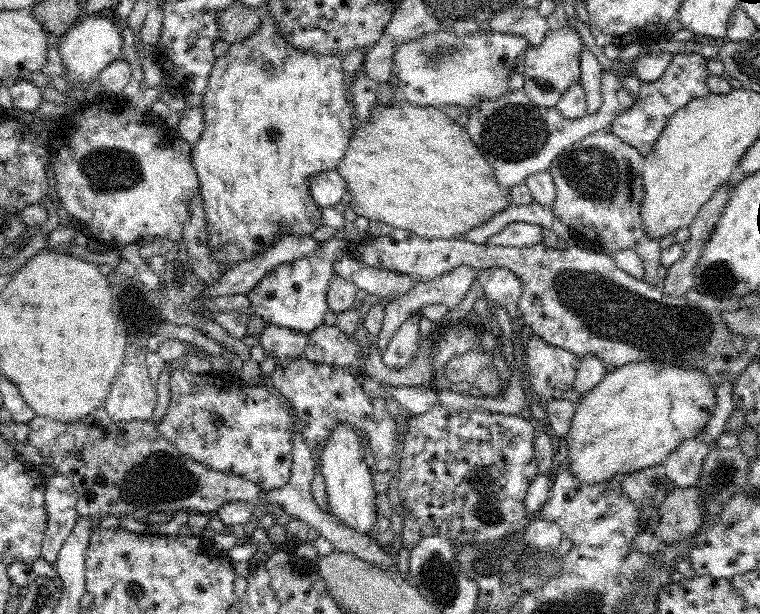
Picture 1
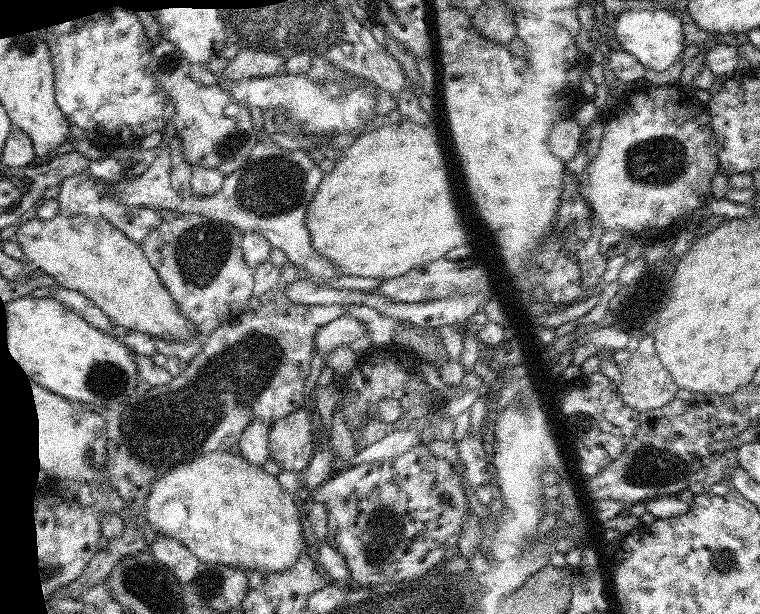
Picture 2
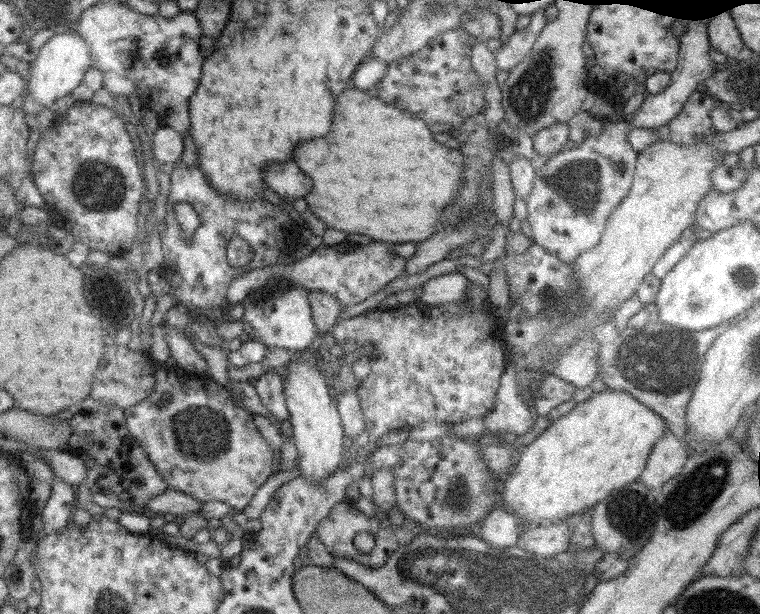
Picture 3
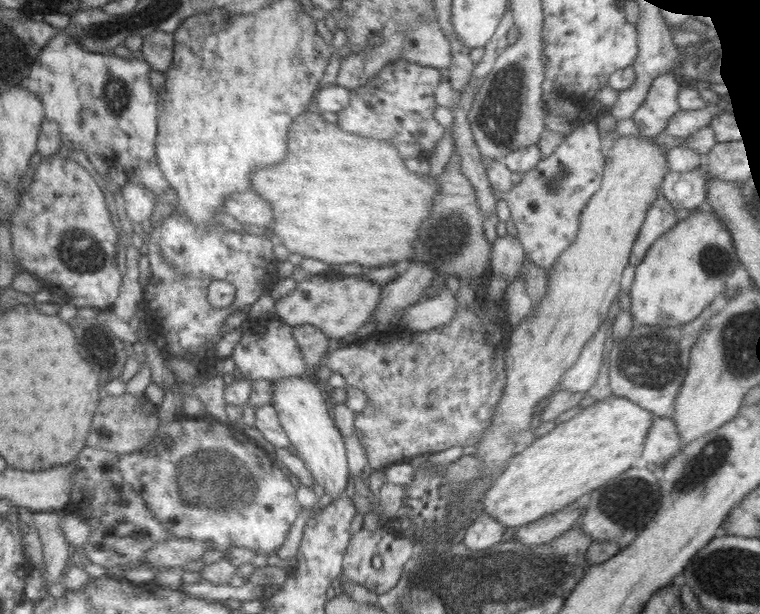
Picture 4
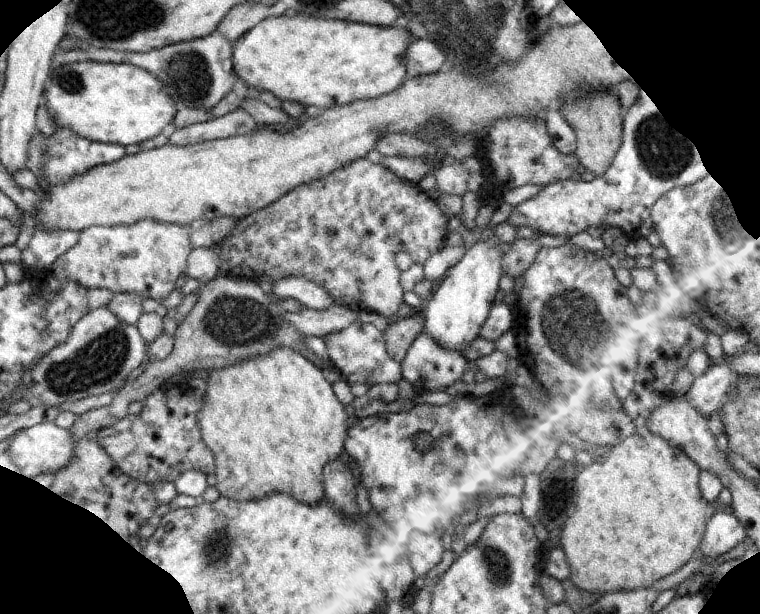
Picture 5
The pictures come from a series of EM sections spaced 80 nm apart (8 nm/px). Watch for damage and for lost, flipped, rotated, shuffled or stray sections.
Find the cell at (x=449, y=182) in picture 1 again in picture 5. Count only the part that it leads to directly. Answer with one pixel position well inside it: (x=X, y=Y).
(x=271, y=423)

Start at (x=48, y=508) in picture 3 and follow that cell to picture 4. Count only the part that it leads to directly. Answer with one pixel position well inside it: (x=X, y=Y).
(x=55, y=550)

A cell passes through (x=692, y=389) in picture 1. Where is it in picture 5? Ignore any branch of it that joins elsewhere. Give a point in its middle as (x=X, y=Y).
(x=324, y=61)

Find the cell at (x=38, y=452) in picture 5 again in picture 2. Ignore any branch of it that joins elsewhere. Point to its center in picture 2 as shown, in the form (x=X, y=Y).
(x=187, y=15)

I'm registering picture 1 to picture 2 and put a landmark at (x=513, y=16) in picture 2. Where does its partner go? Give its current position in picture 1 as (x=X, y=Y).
(x=214, y=14)

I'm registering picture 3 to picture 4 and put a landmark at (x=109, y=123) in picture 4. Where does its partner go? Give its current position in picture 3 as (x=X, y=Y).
(x=148, y=77)

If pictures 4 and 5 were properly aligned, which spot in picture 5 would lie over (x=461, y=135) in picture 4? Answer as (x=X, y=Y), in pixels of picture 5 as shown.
(x=140, y=378)

